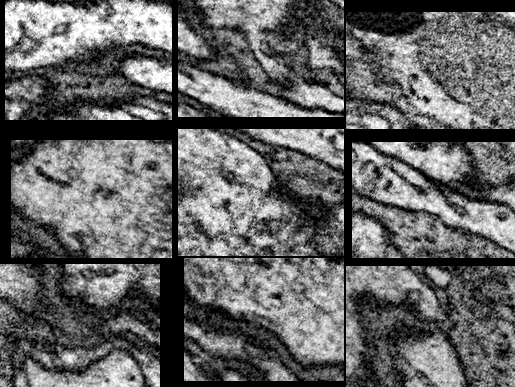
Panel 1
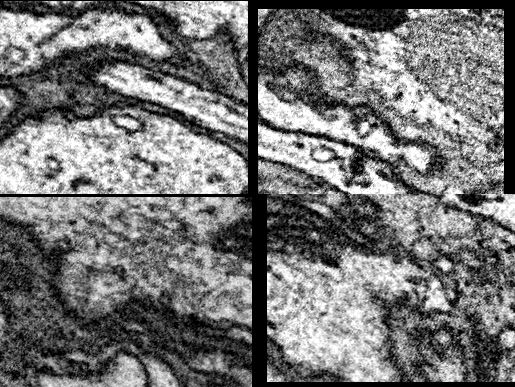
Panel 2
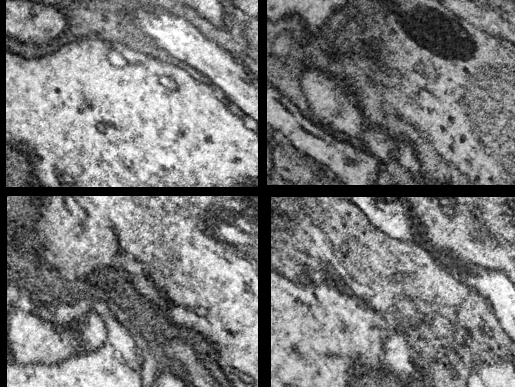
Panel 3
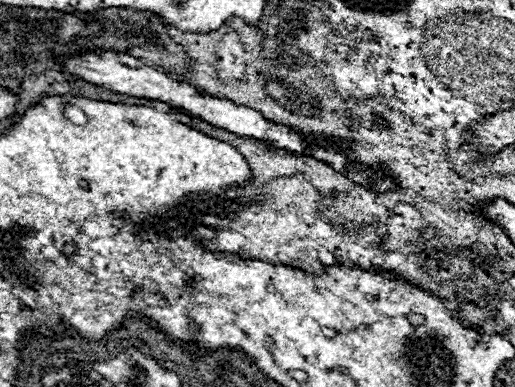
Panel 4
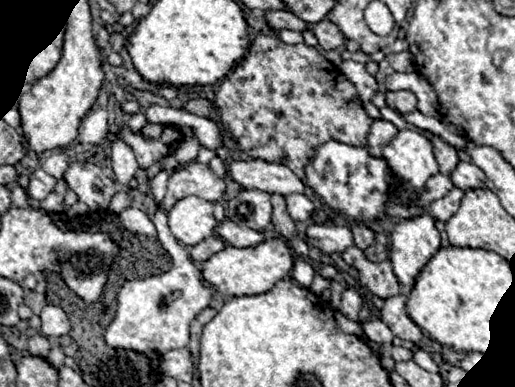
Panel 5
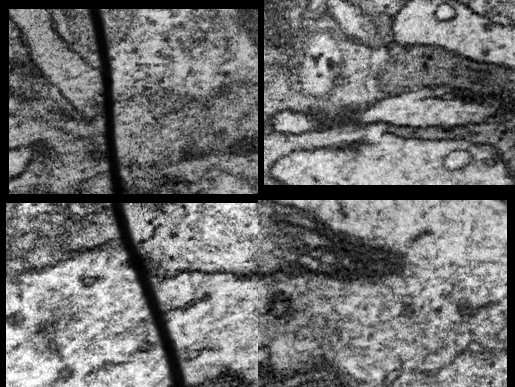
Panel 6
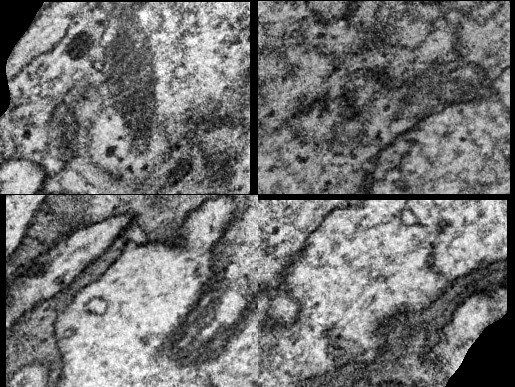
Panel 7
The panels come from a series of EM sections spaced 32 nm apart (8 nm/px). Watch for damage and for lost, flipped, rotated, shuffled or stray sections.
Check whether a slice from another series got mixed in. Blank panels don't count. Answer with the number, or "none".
5

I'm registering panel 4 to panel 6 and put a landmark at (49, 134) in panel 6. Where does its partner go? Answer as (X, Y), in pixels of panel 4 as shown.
(496, 193)

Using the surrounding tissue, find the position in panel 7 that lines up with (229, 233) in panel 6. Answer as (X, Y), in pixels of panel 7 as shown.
(279, 207)

